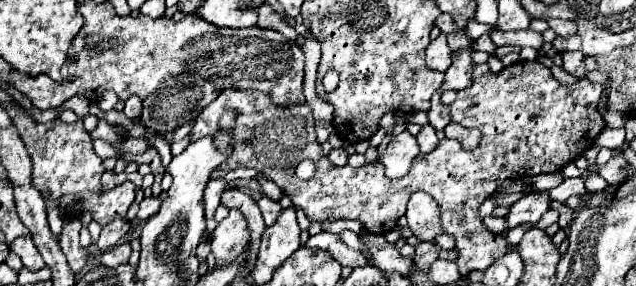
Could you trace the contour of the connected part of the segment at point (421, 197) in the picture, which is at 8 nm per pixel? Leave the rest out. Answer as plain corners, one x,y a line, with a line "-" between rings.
415,193
407,205
407,221
411,231
421,241
433,241
441,231
441,221
437,221
437,203
427,193

